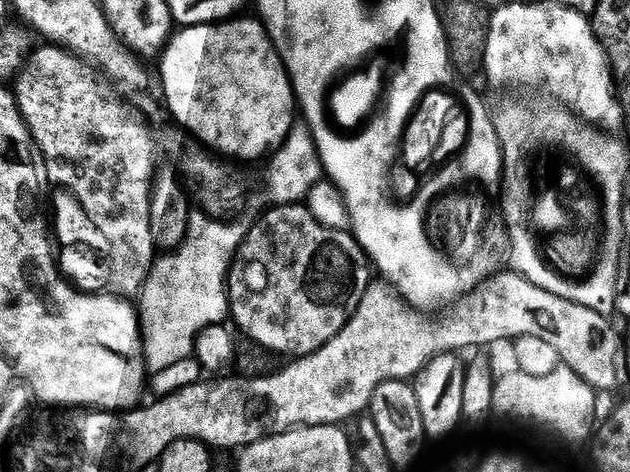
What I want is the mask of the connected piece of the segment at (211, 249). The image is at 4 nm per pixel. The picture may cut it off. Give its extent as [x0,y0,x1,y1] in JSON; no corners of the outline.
[141,223,244,372]

